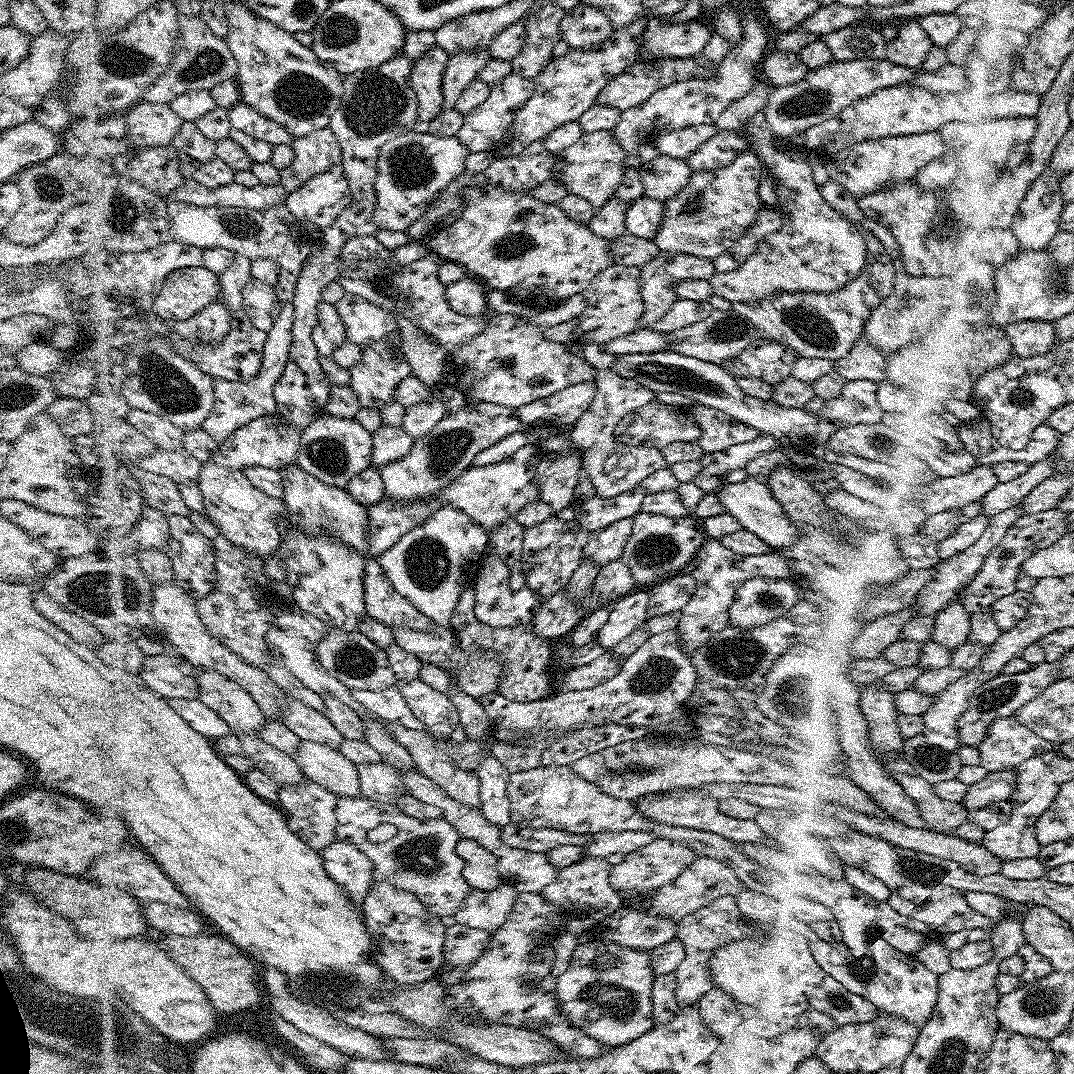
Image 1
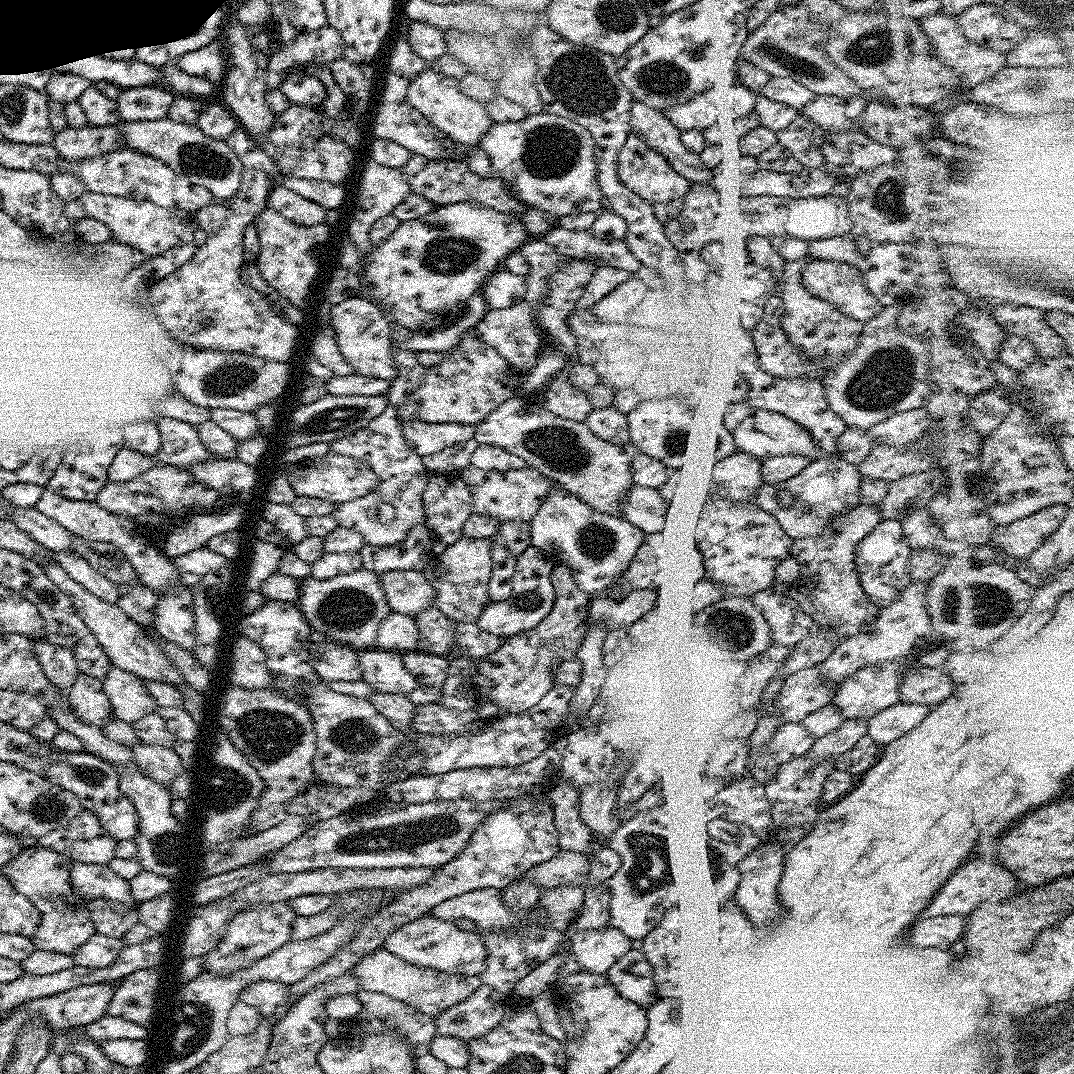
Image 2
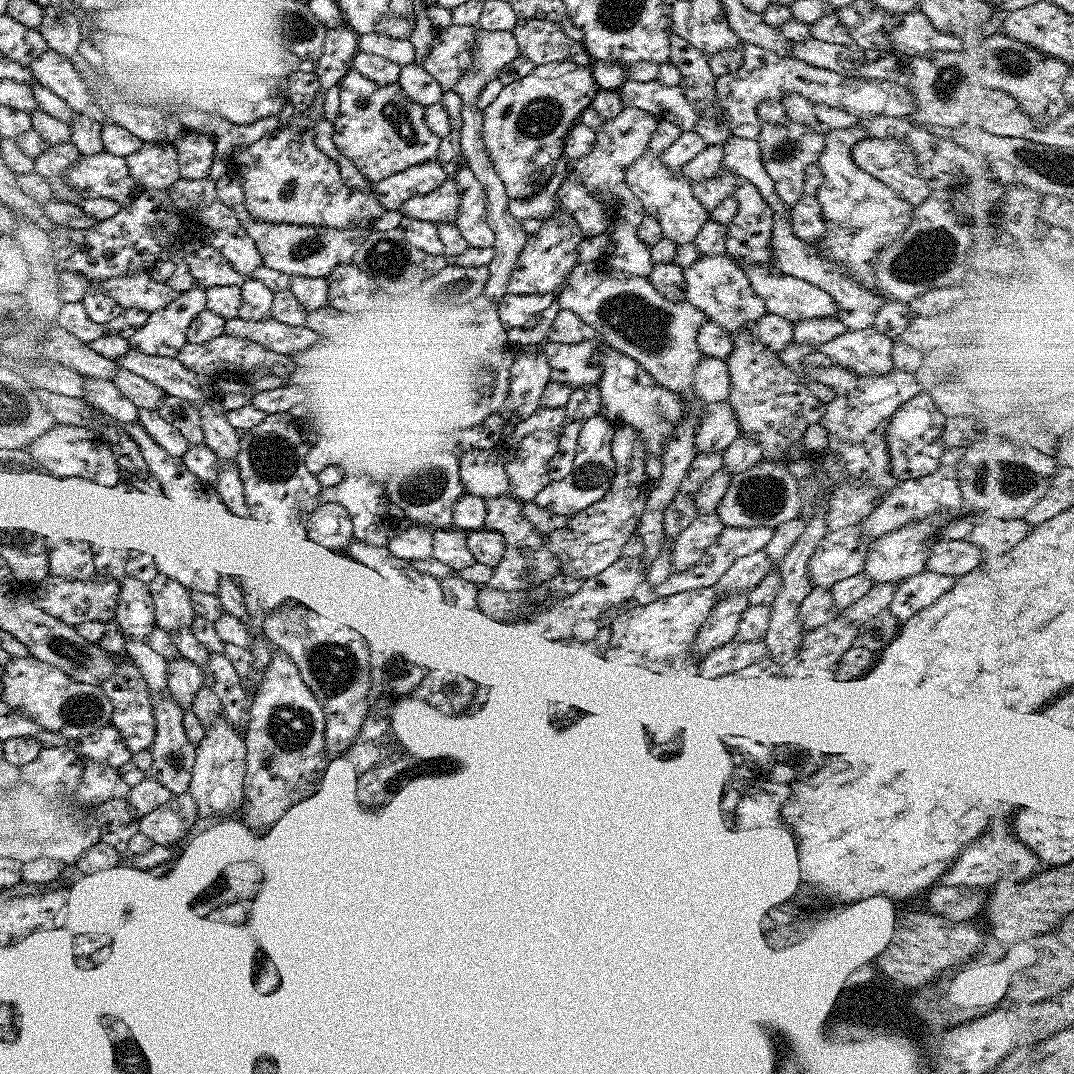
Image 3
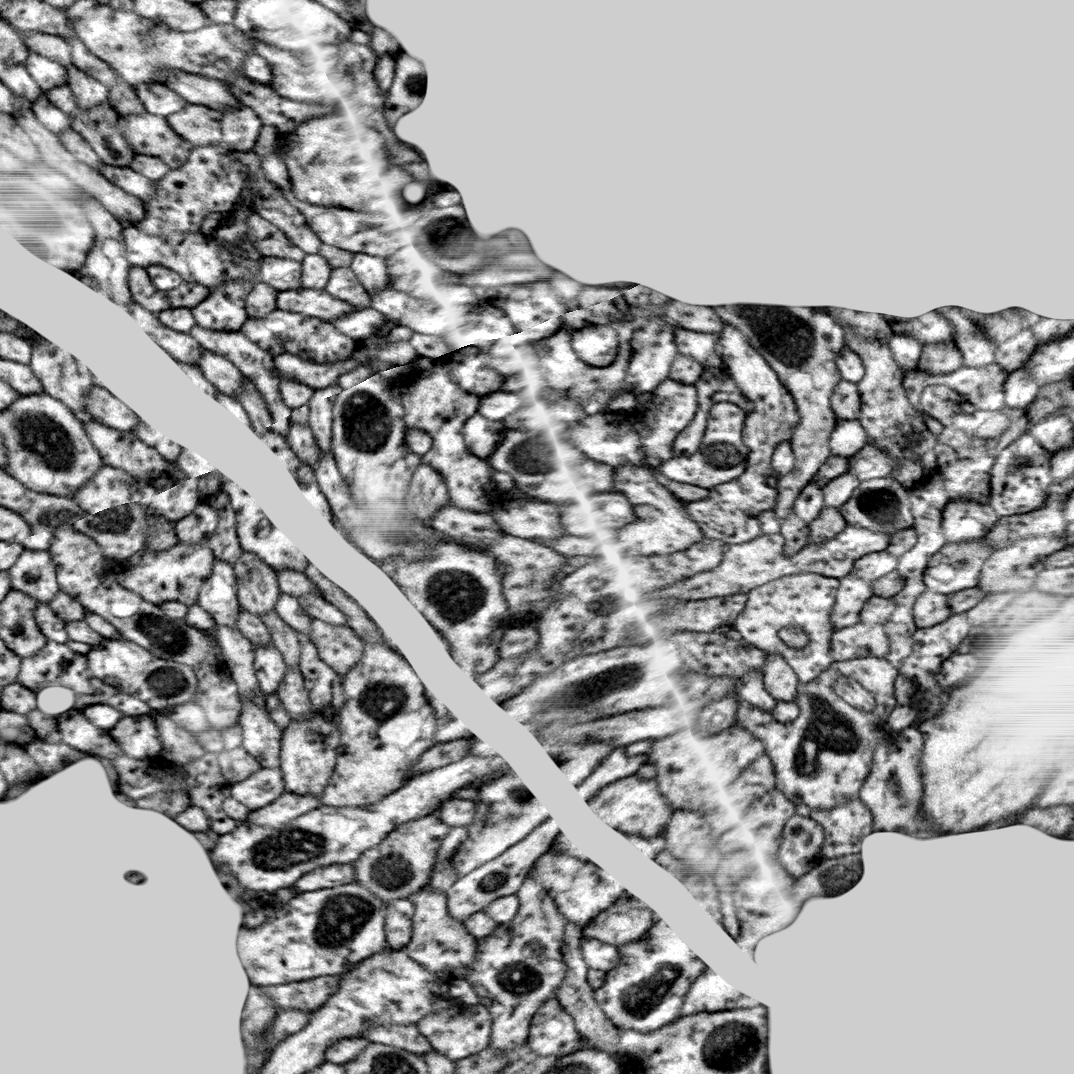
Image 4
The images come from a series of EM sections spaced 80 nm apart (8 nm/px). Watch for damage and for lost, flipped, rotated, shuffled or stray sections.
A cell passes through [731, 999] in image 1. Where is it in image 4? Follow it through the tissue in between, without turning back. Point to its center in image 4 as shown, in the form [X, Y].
[550, 1032]

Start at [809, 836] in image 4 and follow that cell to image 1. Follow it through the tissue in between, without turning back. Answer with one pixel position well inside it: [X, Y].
[465, 945]

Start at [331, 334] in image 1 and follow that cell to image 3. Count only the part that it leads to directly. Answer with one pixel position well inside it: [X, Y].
[707, 165]

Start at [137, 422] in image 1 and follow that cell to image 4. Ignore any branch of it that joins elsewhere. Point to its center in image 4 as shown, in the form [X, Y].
[1054, 325]

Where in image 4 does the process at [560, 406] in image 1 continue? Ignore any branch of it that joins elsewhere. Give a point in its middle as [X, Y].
[645, 294]

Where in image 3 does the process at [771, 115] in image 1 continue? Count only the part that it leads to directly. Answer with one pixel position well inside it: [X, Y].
[290, 24]

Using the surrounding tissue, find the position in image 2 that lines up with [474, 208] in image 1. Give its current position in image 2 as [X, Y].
[484, 205]

